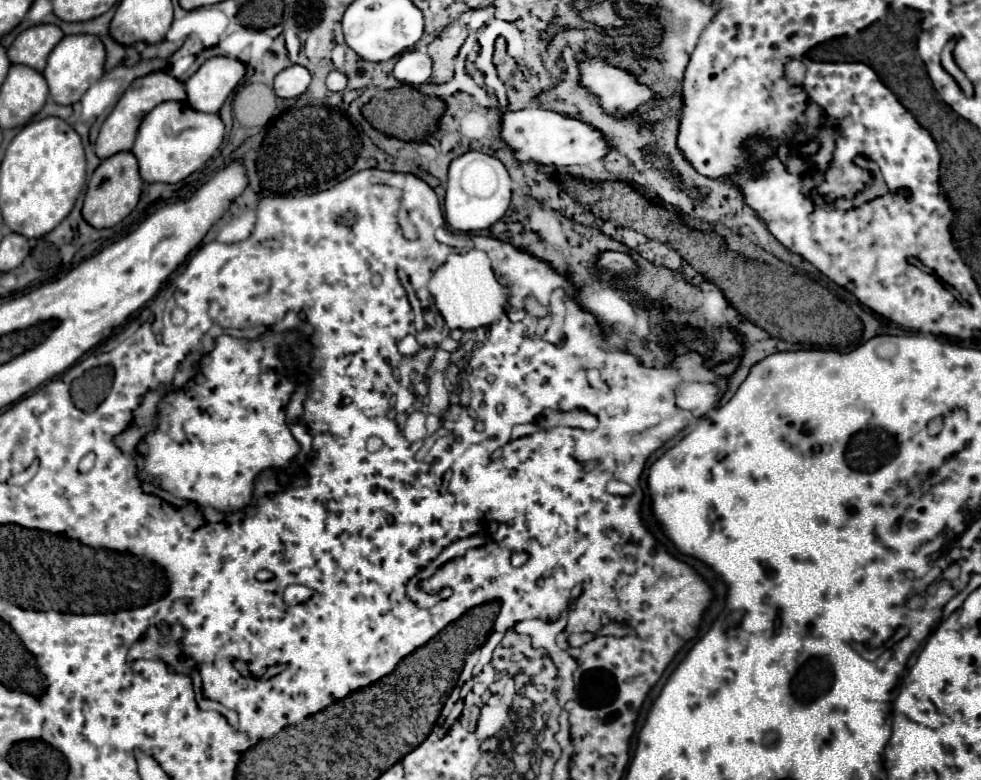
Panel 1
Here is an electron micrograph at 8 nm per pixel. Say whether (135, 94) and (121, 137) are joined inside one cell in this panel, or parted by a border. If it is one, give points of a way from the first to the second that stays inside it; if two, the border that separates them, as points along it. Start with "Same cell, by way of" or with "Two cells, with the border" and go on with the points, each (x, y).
Same cell, by way of (129, 117)

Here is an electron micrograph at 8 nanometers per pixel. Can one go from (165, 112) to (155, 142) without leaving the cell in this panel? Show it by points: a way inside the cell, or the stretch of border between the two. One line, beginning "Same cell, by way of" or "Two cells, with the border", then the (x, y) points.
Same cell, by way of (153, 141)

